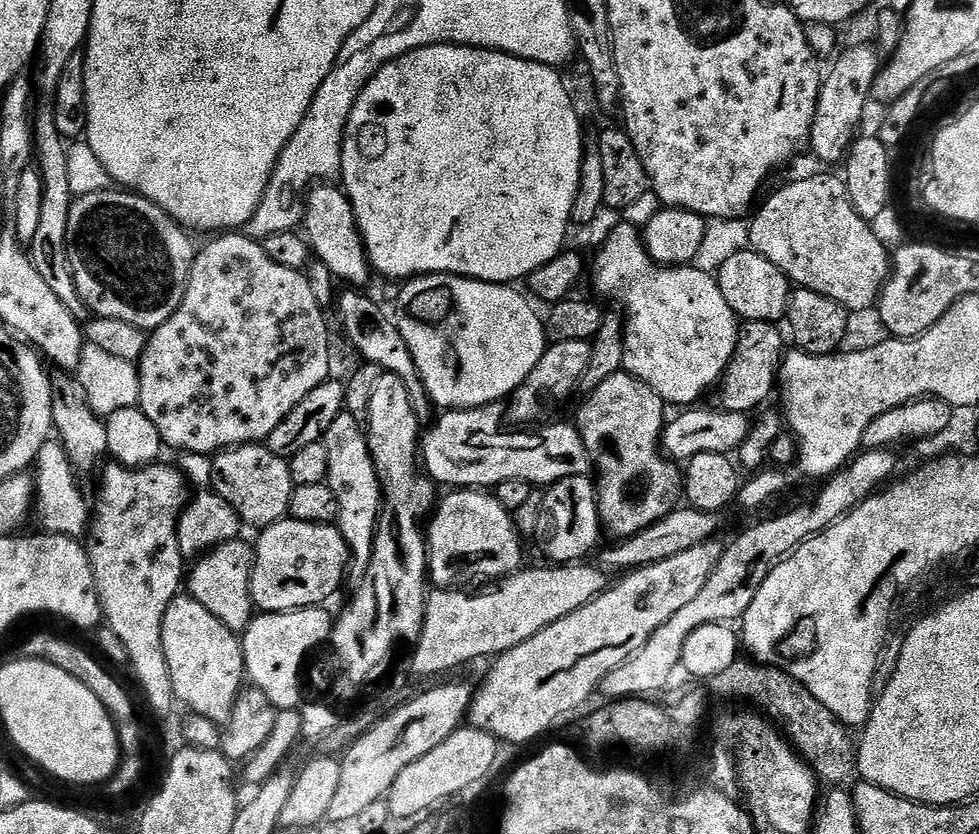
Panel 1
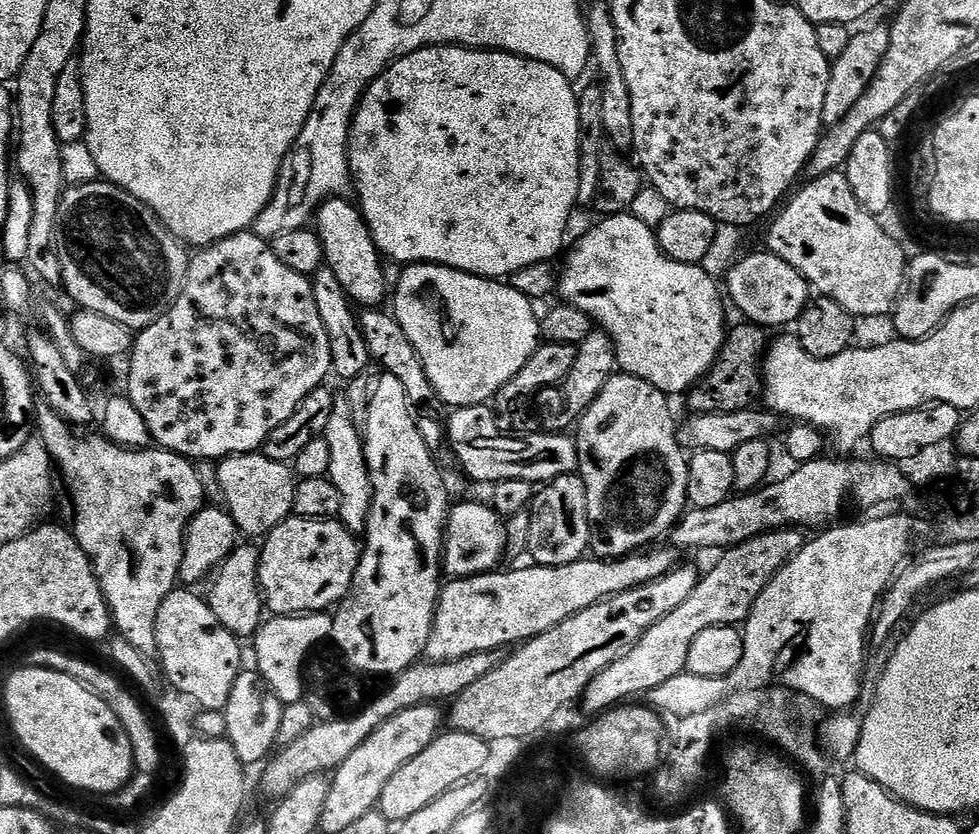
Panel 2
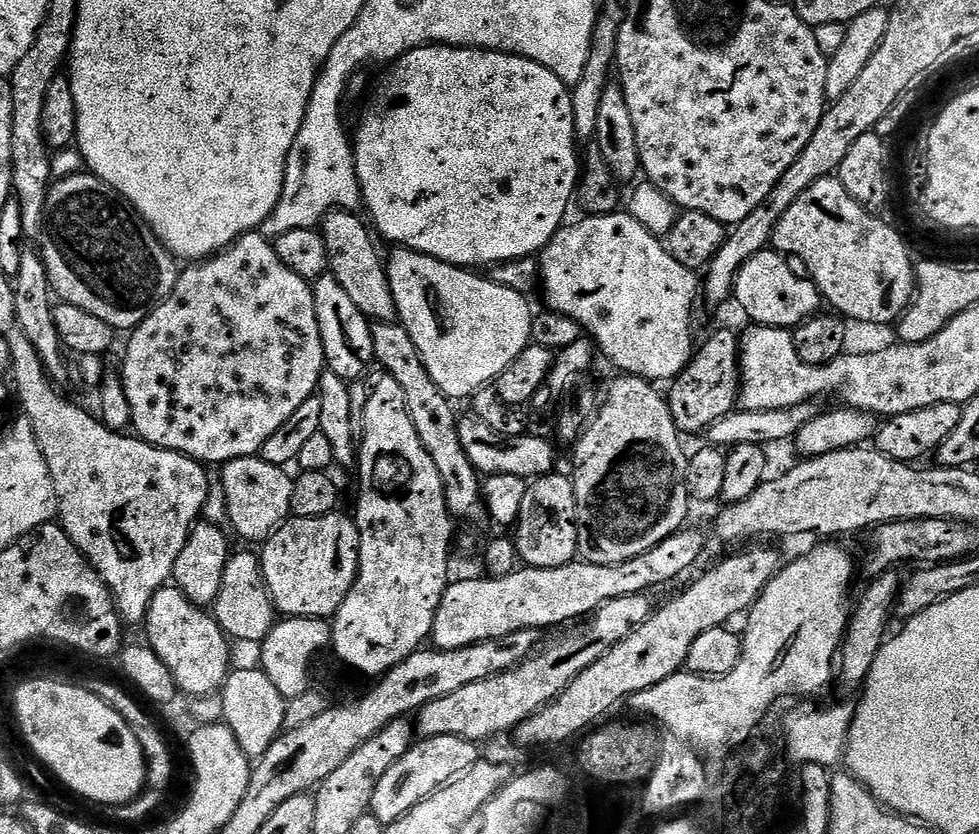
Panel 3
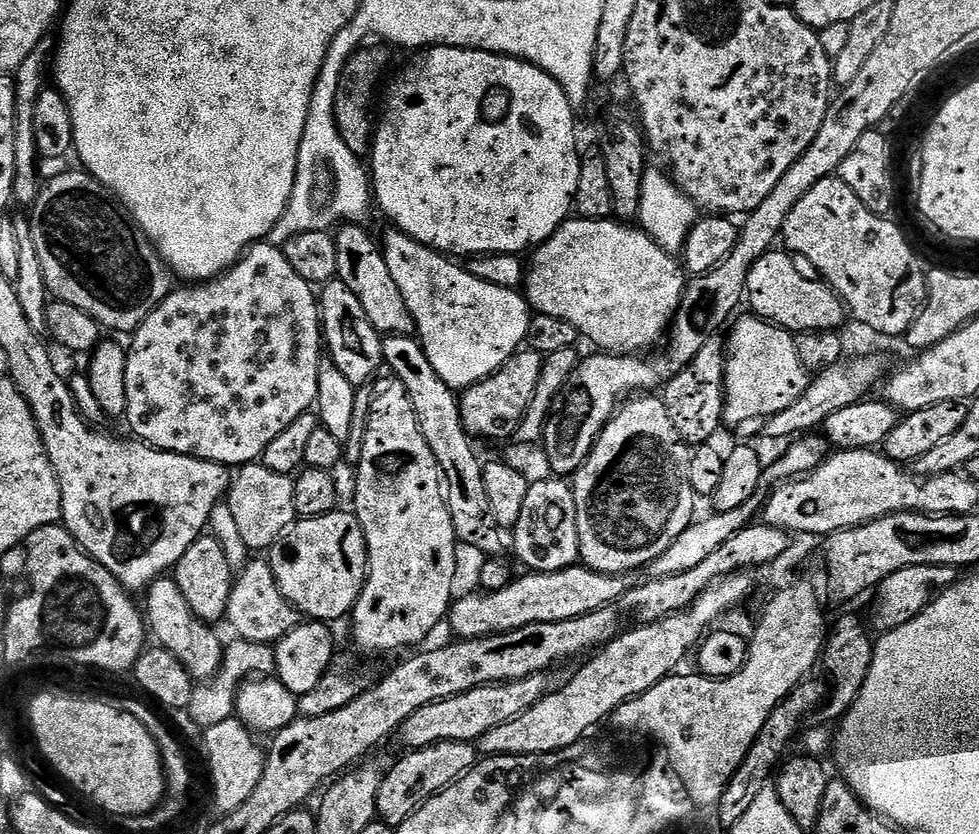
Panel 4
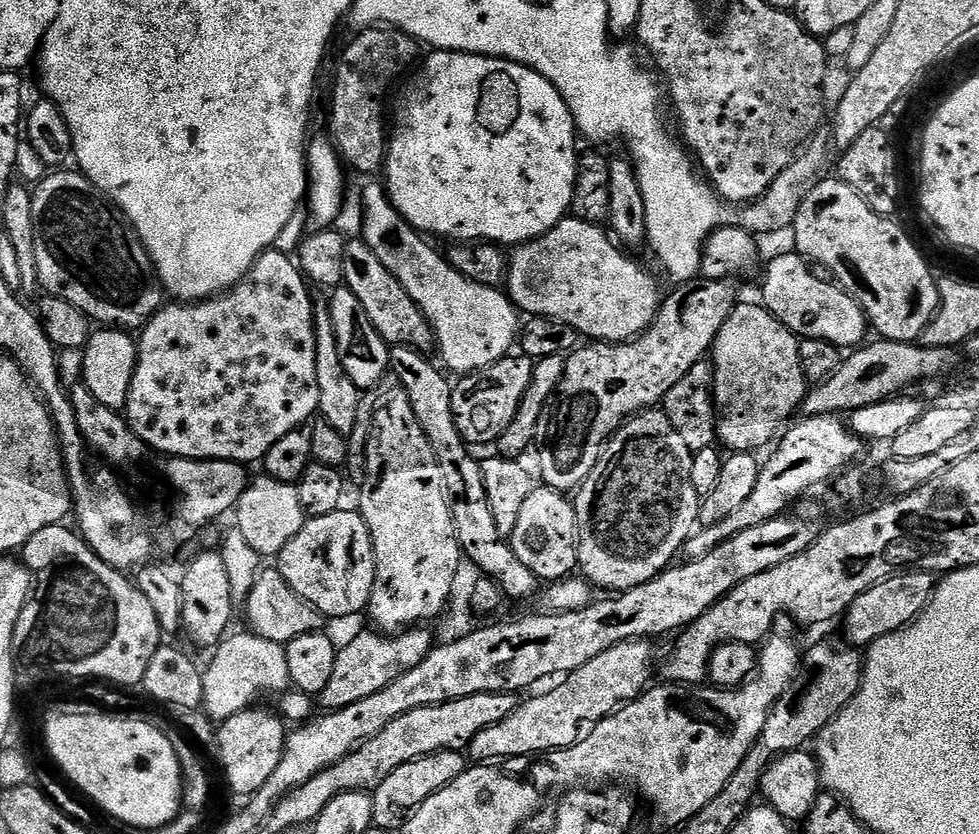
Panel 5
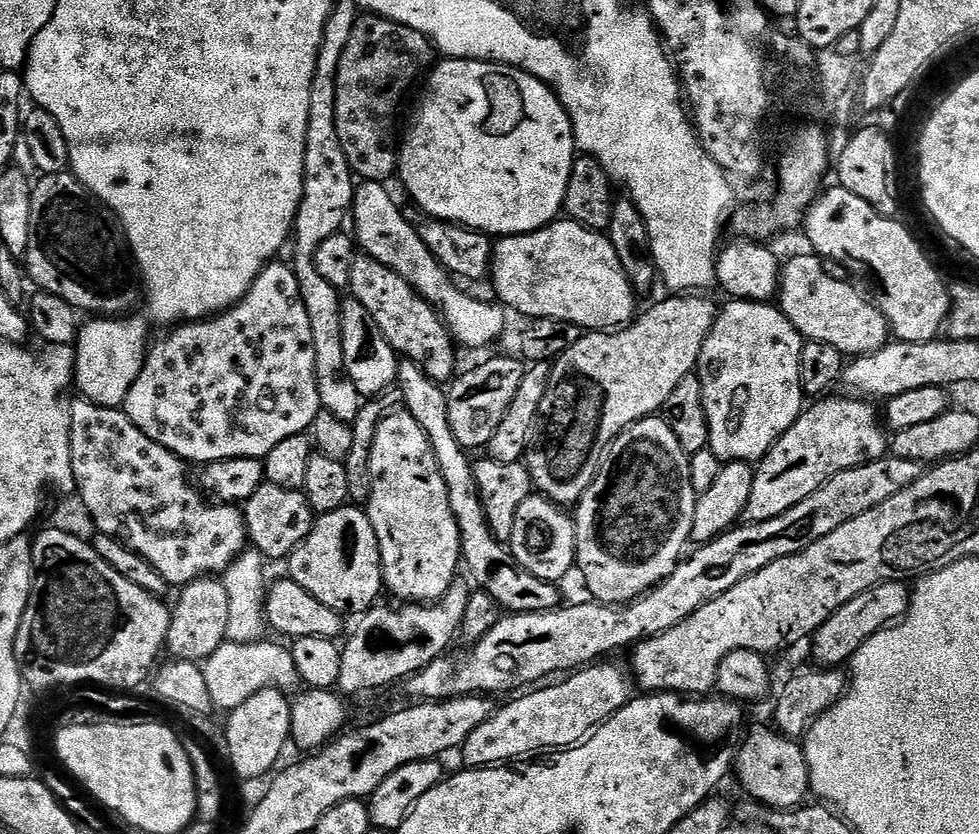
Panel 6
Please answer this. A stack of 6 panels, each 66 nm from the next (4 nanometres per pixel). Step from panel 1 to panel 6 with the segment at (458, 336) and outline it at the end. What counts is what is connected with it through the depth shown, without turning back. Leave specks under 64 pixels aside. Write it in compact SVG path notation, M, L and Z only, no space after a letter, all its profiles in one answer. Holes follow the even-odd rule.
M380 182L365 183L362 198L355 201L354 220L356 216L357 232L355 235L358 237L359 247L367 255L382 262L382 266L394 270L394 274L401 276L427 304L431 304L440 313L445 328L461 349L484 348L495 340L497 343L503 337L506 327L505 309L495 303L487 304L486 301L463 292L460 289L463 287L449 276L447 270L436 261L434 254L426 250L422 238L416 232L415 223L404 217L404 212L396 205L395 198L384 188L387 187Z

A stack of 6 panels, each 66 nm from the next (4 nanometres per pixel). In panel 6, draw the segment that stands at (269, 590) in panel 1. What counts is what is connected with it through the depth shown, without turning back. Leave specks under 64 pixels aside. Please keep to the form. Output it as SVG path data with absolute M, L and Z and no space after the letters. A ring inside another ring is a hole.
M345 506L319 517L308 537L288 557L286 567L287 575L306 594L314 594L330 610L353 618L373 607L384 588L378 538L374 526L370 526L367 511L360 506Z

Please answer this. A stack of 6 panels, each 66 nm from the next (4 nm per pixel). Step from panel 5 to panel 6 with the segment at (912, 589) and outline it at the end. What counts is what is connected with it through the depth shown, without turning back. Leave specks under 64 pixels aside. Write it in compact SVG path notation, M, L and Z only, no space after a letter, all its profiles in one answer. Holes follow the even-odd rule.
M885 580L883 584L850 598L810 638L812 644L811 659L822 668L840 668L851 661L852 656L874 634L883 628L891 628L893 624L903 620L912 601L912 592L907 583L898 580Z

